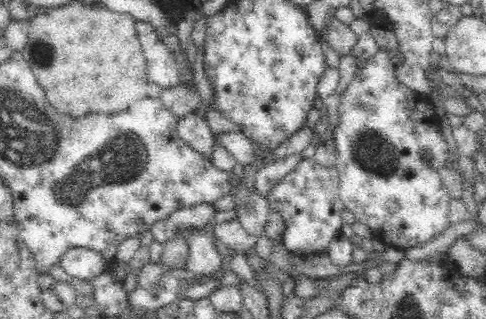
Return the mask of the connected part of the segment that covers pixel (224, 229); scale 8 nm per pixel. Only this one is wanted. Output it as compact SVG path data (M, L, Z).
M237 219L226 220L220 224L213 222L211 226L213 227L213 236L232 249L237 256L242 256L244 251L253 253L258 237L250 236Z

